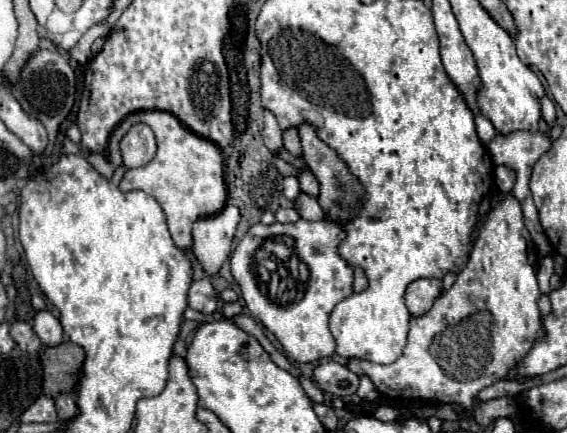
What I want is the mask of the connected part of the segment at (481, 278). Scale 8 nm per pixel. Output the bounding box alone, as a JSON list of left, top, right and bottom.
[347,192,543,408]

